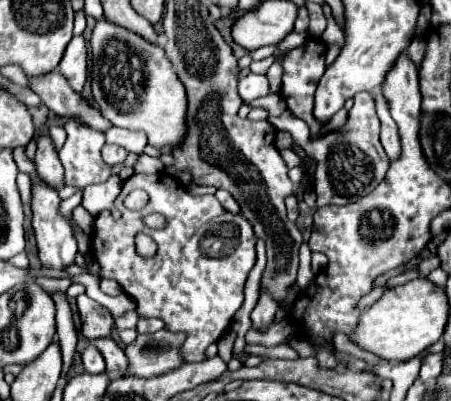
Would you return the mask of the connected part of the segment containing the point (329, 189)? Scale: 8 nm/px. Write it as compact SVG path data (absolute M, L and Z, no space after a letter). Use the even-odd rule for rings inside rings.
M359 92L353 108L349 110L349 118L345 126L337 132L329 132L319 140L309 140L301 144L307 156L317 160L315 168L315 192L317 192L317 208L327 204L351 204L359 198L367 196L381 184L387 174L389 158L379 142L379 120L375 112L375 102L369 92Z

